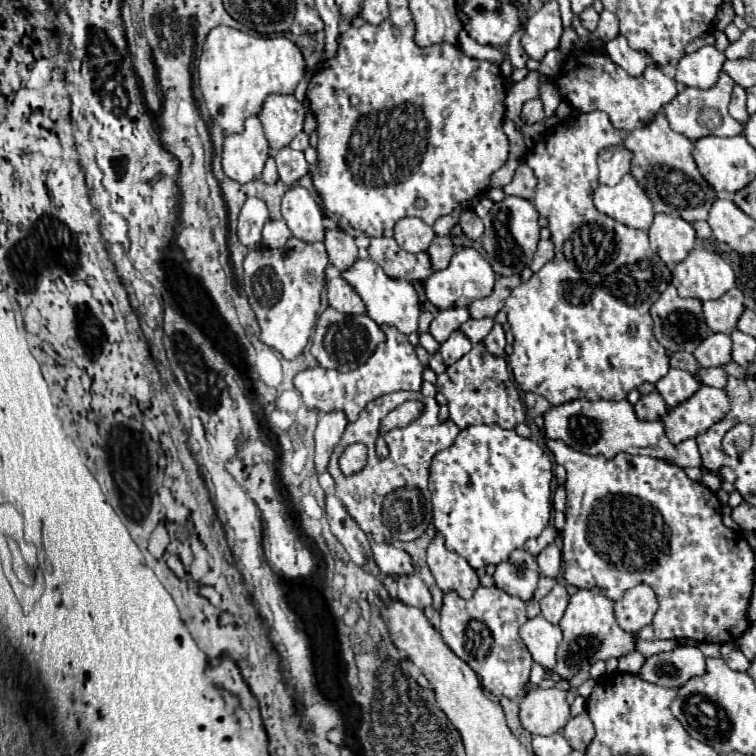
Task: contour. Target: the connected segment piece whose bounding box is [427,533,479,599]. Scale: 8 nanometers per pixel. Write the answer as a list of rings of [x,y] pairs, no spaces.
[[[437,533],[427,547],[427,565],[441,591],[455,589],[461,597],[469,599],[479,587],[479,577],[475,569],[457,553],[445,549],[445,539]]]

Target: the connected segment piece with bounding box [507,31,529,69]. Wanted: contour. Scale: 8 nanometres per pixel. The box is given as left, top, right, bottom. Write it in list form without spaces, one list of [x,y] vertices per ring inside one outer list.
[[[517,31],[513,37],[511,37],[511,41],[509,41],[509,47],[507,47],[507,53],[509,53],[509,59],[511,59],[511,65],[515,67],[515,69],[521,69],[521,67],[525,67],[525,63],[527,63],[527,53],[523,51],[523,47],[521,47],[521,43],[519,43],[519,39],[521,39],[521,33],[523,31]]]

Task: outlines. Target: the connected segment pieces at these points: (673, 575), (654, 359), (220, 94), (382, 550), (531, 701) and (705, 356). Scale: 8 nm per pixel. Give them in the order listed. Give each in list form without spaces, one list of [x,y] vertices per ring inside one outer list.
[[[547,439],[547,447],[551,449],[555,461],[559,465],[563,465],[567,469],[567,481],[565,481],[565,491],[567,491],[567,509],[565,509],[565,529],[563,529],[563,561],[565,561],[565,579],[571,585],[579,585],[579,589],[591,589],[591,591],[599,591],[605,597],[619,601],[623,597],[623,593],[627,589],[631,589],[633,585],[645,583],[649,585],[655,593],[657,593],[657,601],[659,601],[659,609],[655,613],[653,619],[653,629],[655,629],[655,639],[691,639],[697,643],[729,643],[729,641],[737,641],[745,629],[749,627],[749,619],[747,619],[747,607],[749,607],[749,599],[751,599],[751,591],[753,591],[753,567],[755,567],[755,553],[749,547],[747,539],[743,537],[743,549],[741,549],[741,535],[727,529],[721,521],[721,503],[717,499],[717,495],[703,487],[697,481],[691,481],[681,467],[665,463],[661,459],[653,459],[647,455],[615,455],[613,459],[605,459],[603,455],[585,455],[579,453],[571,447],[567,447],[563,441],[551,441]]]
[[[603,111],[579,113],[547,131],[547,135],[525,157],[525,163],[537,177],[533,205],[537,213],[549,221],[547,227],[555,245],[555,257],[533,273],[527,283],[515,287],[509,299],[505,299],[505,313],[515,337],[509,367],[513,369],[521,393],[537,391],[539,395],[545,395],[551,405],[561,405],[573,399],[621,401],[631,389],[637,389],[645,381],[657,383],[669,371],[667,351],[653,335],[649,307],[669,285],[671,271],[661,257],[649,249],[645,231],[625,227],[599,213],[593,205],[593,189],[599,185],[597,153],[603,147],[619,145],[623,137],[625,133],[617,131]]]
[[[221,25],[209,31],[197,71],[199,87],[213,121],[231,135],[243,131],[243,121],[261,111],[261,103],[269,93],[287,95],[295,91],[305,75],[305,59],[287,37],[249,35]]]
[[[371,541],[371,551],[373,551],[375,563],[379,565],[379,569],[385,575],[409,575],[409,573],[415,573],[411,557],[401,549],[395,549],[391,543],[375,543],[375,541]]]
[[[531,689],[519,705],[519,721],[531,735],[553,735],[569,721],[567,691]]]
[[[723,333],[709,335],[693,355],[701,367],[721,367],[731,361],[731,337]]]

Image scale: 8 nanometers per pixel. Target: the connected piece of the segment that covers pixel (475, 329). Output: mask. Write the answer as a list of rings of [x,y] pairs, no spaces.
[[[485,317],[485,319],[469,319],[461,325],[461,331],[469,337],[471,343],[479,343],[485,339],[485,335],[491,331],[495,319],[493,317]]]

